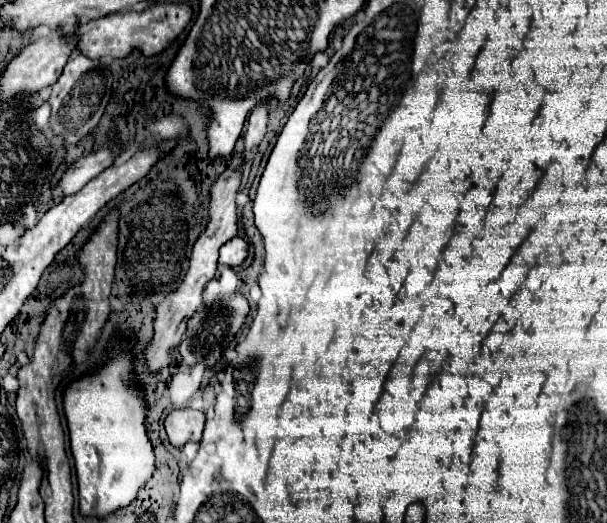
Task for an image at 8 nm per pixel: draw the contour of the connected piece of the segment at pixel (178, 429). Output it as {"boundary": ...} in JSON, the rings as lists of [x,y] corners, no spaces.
{"boundary":[[[174,409],[168,413],[164,427],[174,447],[182,447],[186,441],[200,441],[204,431],[204,413],[194,409]]]}

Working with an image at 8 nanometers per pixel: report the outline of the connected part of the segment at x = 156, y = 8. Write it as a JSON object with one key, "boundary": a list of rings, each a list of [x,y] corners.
{"boundary":[[[154,3],[144,9],[112,13],[106,17],[92,19],[90,23],[82,23],[76,29],[80,37],[78,51],[92,59],[100,57],[122,59],[128,57],[132,51],[140,51],[144,57],[152,57],[170,47],[186,29],[190,19],[192,19],[192,7],[188,3]]]}

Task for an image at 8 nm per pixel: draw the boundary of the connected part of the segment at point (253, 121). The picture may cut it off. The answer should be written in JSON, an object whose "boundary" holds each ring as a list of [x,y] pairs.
{"boundary":[[[262,103],[256,107],[256,111],[250,113],[250,119],[248,119],[248,129],[244,135],[244,145],[246,145],[248,153],[256,151],[258,143],[266,135],[266,125],[268,125],[268,107],[266,107],[266,103]]]}

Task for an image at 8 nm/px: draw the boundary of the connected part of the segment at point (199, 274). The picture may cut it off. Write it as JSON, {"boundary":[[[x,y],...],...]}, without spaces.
{"boundary":[[[230,171],[222,173],[218,177],[218,181],[212,185],[212,197],[210,197],[210,221],[204,229],[204,233],[198,237],[198,241],[194,243],[194,251],[192,251],[192,259],[190,259],[190,269],[184,277],[184,281],[180,283],[178,291],[166,295],[166,299],[160,303],[160,307],[156,307],[156,323],[154,323],[154,337],[148,343],[148,347],[144,349],[144,359],[146,359],[146,367],[150,373],[160,373],[164,369],[170,367],[172,357],[170,357],[170,349],[178,347],[184,333],[186,333],[186,325],[188,319],[196,313],[196,309],[202,305],[202,291],[206,287],[206,283],[214,277],[216,267],[218,267],[218,249],[230,241],[232,237],[238,235],[238,207],[236,207],[236,195],[240,191],[240,183],[242,183],[242,173],[234,171],[234,177],[230,177]]]}

